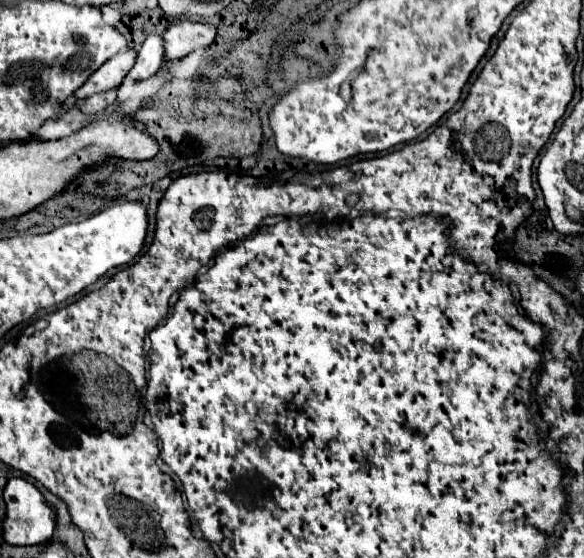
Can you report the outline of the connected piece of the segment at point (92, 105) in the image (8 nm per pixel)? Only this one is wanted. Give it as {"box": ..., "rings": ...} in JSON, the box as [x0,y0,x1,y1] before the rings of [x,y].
{"box":[79,89,117,115],"rings":[[[111,89],[111,91],[105,91],[105,93],[97,93],[97,95],[91,95],[89,99],[85,101],[79,101],[79,109],[85,113],[85,115],[95,115],[99,111],[103,111],[105,107],[113,105],[117,99],[117,89]]]}

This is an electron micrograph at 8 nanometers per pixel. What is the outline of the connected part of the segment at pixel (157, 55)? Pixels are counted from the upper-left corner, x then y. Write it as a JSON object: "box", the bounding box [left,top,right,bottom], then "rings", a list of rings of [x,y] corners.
{"box":[129,35,165,81],"rings":[[[149,35],[137,53],[137,61],[135,61],[133,69],[129,71],[129,77],[133,81],[145,81],[145,79],[153,77],[159,71],[159,67],[163,65],[163,55],[165,55],[163,37]]]}

